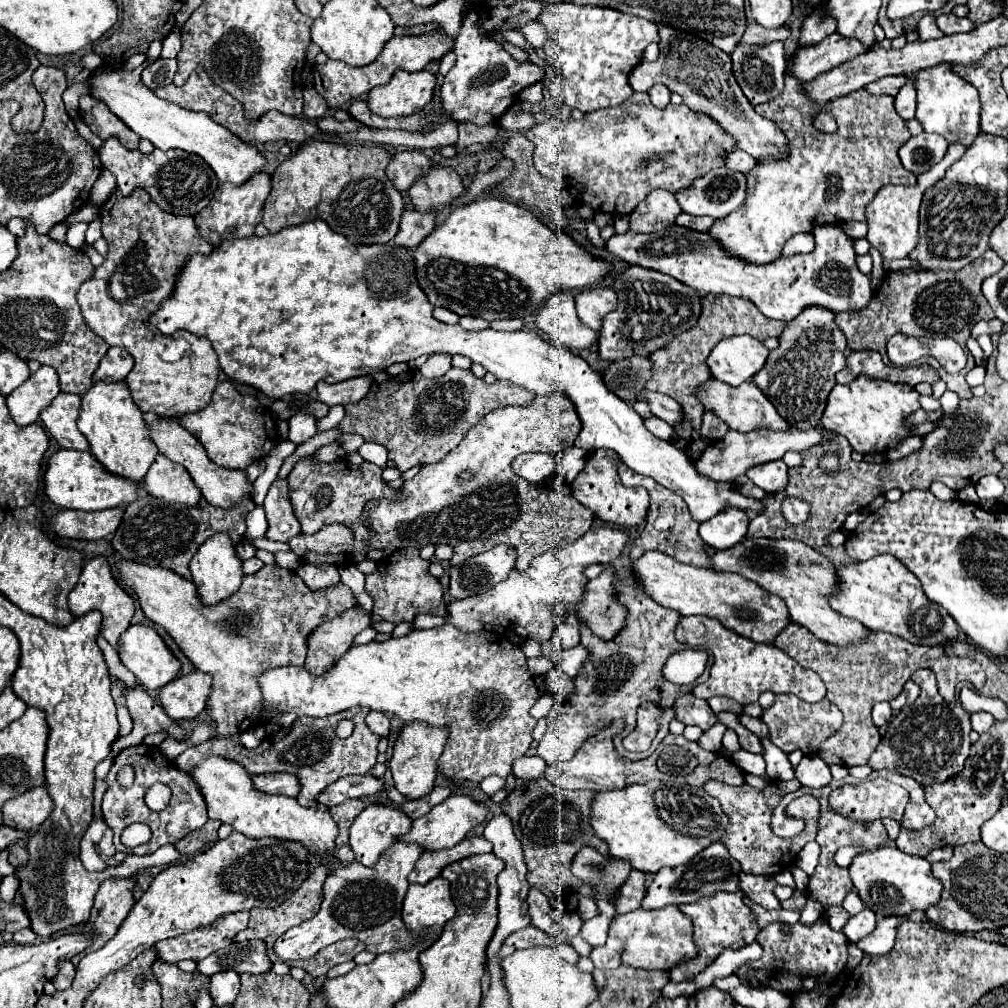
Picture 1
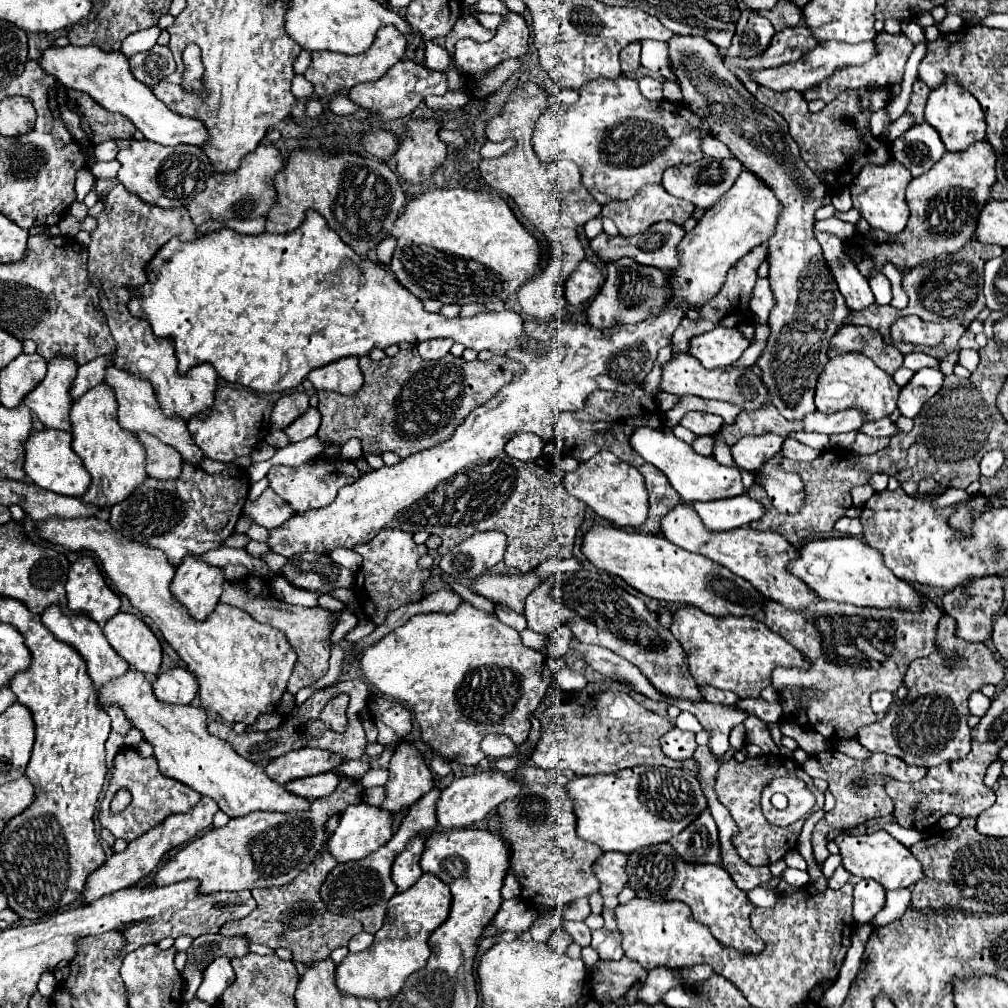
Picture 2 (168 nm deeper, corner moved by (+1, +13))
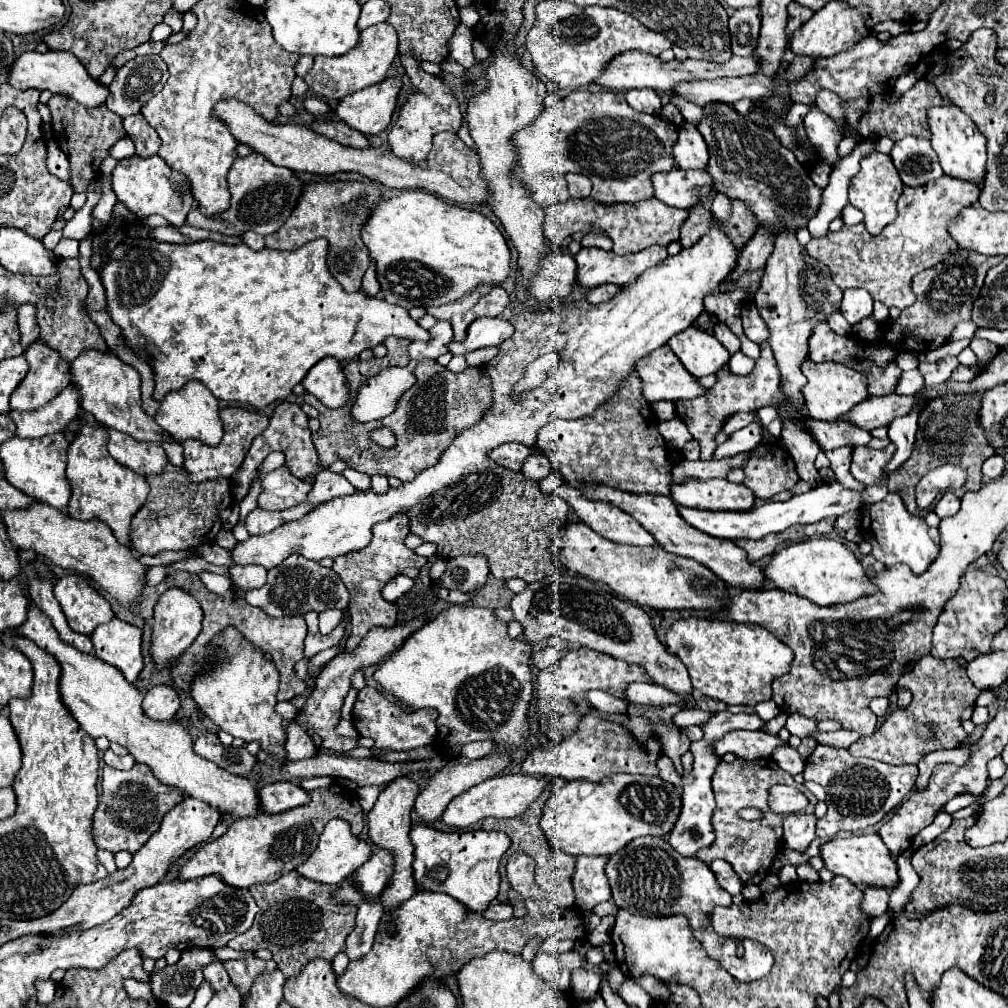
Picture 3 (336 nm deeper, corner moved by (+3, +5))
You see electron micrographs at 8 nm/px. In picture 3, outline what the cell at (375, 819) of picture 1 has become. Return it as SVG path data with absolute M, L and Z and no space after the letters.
M340 818L330 820L324 828L324 832L318 838L318 846L316 850L308 856L308 860L300 866L296 866L298 876L308 878L312 882L322 882L322 884L340 884L342 880L346 880L352 870L356 870L356 866L362 866L368 860L368 854L372 852L370 844L358 838L352 838L352 832L348 828L348 824Z

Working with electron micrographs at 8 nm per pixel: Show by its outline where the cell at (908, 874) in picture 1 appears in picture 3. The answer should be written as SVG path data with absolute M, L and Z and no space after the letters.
M874 832L848 836L848 838L834 838L820 846L820 858L824 860L824 866L832 874L846 876L856 886L864 884L864 886L878 886L878 888L894 888L898 884L896 860L890 856L890 850L882 842L882 838Z

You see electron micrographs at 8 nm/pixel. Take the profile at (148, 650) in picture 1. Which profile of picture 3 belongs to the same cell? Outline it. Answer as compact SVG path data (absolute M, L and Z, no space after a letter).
M112 618L108 624L96 626L92 646L100 660L116 666L128 682L134 682L142 670L142 630Z

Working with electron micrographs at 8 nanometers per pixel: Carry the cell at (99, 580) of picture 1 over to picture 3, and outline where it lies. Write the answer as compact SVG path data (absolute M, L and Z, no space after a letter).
M64 576L54 584L54 598L58 600L68 626L90 636L98 624L110 622L114 618L110 604L100 596L86 578L82 576Z

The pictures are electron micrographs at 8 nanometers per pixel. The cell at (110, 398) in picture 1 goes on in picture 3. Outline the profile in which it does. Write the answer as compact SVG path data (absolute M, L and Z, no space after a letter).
M84 414L82 428L68 448L66 478L72 486L68 514L76 520L100 520L108 524L116 540L130 548L130 538L128 538L130 522L132 516L140 510L140 506L146 502L150 486L144 476L136 474L134 470L128 470L126 466L120 466L108 454L106 442L108 442L106 428L100 426L96 420L92 420L92 414Z

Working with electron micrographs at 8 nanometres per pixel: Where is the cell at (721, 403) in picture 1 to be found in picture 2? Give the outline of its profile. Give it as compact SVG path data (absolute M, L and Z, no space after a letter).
M680 354L672 356L668 362L662 364L662 382L660 382L662 392L670 392L676 396L682 394L694 394L700 398L708 400L722 400L730 402L734 406L740 406L746 412L760 410L762 406L768 404L768 388L764 386L762 378L754 372L752 366L728 366L728 368L712 368L706 370L694 356L690 354Z

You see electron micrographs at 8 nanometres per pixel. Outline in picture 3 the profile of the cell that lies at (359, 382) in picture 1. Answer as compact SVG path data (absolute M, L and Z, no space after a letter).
M326 356L320 362L316 362L302 380L302 386L328 408L344 406L348 402L342 366L336 358Z

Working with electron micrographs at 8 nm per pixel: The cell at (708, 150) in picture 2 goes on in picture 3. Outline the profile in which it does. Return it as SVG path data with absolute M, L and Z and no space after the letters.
M684 124L678 130L678 140L674 144L674 164L682 170L704 170L708 164L708 148L696 126Z

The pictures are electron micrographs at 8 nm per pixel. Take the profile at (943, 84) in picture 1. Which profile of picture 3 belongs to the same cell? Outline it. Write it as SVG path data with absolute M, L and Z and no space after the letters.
M944 106L932 108L928 112L928 124L932 132L932 148L940 158L940 166L946 176L972 182L976 186L984 186L984 172L986 172L986 138L972 126L970 118L960 114L958 106Z

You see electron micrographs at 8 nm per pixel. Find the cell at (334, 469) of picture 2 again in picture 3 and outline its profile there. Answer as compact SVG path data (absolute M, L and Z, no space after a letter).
M276 468L262 478L262 490L258 496L258 508L262 510L286 510L306 500L312 484L288 474L284 468Z

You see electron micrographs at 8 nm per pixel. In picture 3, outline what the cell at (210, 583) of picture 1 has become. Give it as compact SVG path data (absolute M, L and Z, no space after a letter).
M168 590L160 596L158 604L154 606L154 616L152 616L150 654L152 654L152 660L154 660L154 670L168 668L174 660L180 658L180 654L200 634L200 628L202 628L200 622L202 622L200 604L190 594L184 594L184 590Z

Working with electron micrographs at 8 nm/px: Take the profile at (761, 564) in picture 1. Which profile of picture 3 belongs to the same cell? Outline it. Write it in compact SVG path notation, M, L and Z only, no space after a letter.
M582 484L580 486L582 494L588 500L598 500L598 502L610 502L614 506L618 506L620 510L624 510L626 514L630 514L632 518L636 518L646 530L650 530L650 534L658 540L658 544L664 550L670 550L676 556L684 556L684 558L692 558L698 564L706 566L708 570L712 570L714 574L718 574L726 584L736 586L736 588L762 588L764 584L764 574L758 566L750 564L746 560L746 552L740 550L732 540L720 540L720 538L712 538L708 534L700 534L696 528L688 526L684 522L684 518L680 518L680 514L676 514L676 504L672 502L672 498L668 496L658 496L658 494L632 494L632 492L622 492L616 490L612 486L606 484Z

